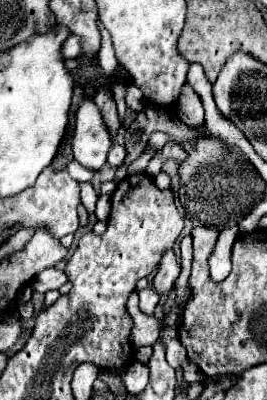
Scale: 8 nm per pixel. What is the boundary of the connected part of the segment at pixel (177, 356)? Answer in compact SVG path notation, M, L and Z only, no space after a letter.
M165 327L161 331L161 337L165 339L165 347L167 347L167 363L173 369L179 369L183 365L183 361L187 359L187 352L177 339L177 331L171 329L171 327Z

